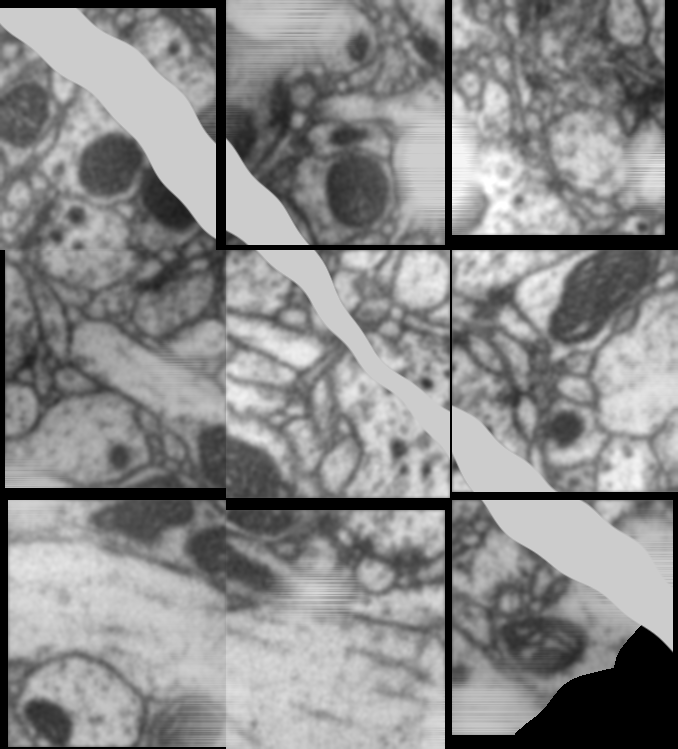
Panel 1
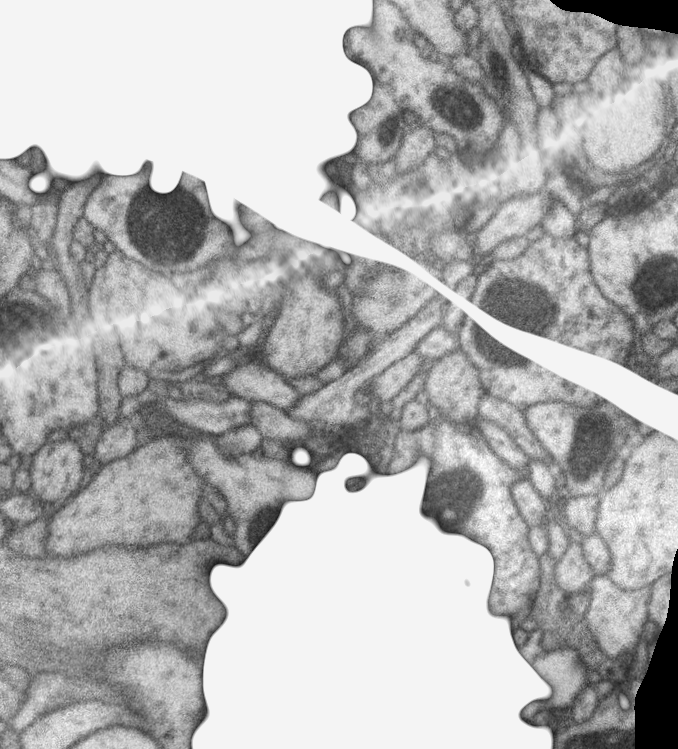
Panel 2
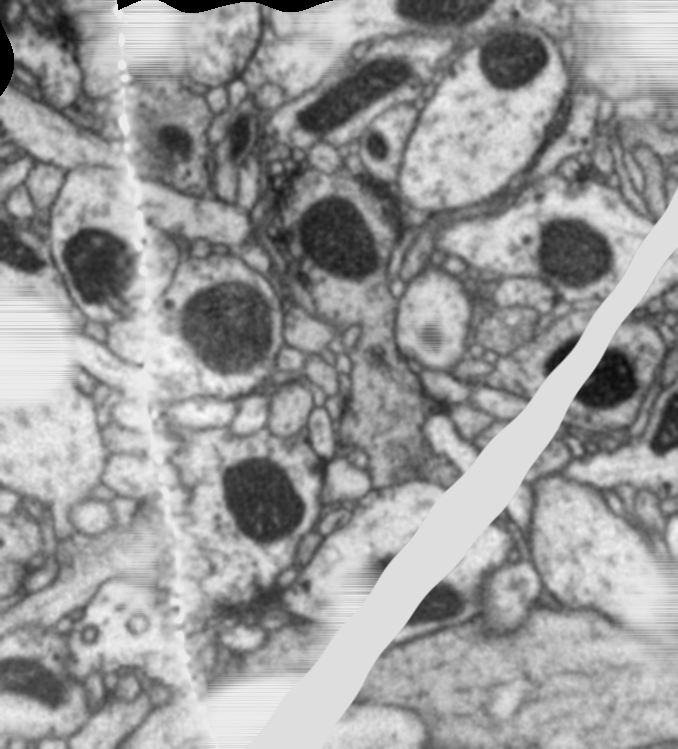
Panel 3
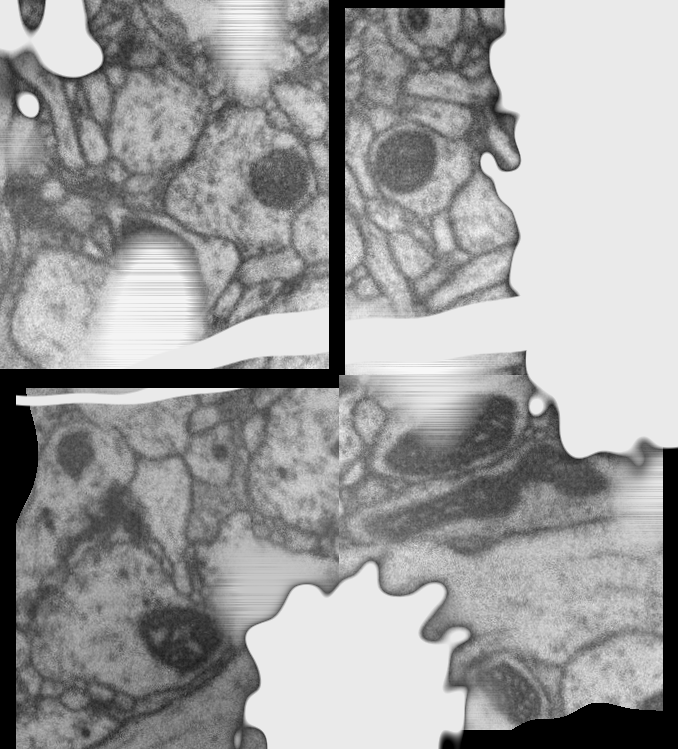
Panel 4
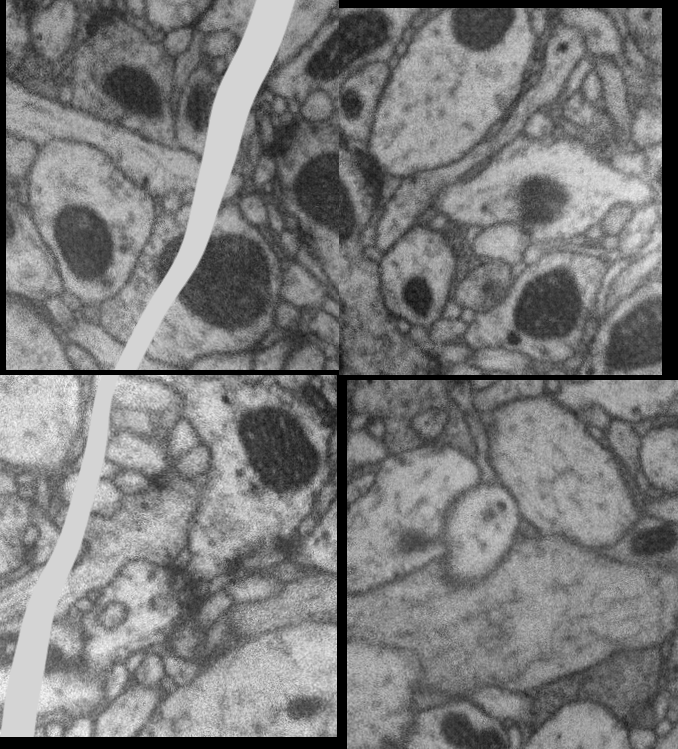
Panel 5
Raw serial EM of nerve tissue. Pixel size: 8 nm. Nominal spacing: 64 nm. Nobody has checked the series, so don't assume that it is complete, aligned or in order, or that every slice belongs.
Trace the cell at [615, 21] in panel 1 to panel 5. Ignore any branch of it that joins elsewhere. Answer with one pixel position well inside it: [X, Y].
[53, 30]

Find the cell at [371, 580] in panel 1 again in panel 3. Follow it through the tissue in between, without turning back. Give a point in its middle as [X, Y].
[244, 638]

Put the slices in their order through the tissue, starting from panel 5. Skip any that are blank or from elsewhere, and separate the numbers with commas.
5, 3, 2, 4, 1

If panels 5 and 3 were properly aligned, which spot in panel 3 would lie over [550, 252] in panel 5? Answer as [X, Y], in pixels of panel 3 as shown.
[584, 307]

